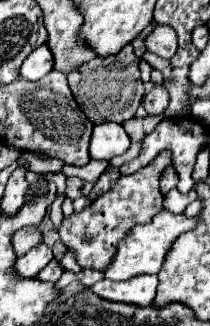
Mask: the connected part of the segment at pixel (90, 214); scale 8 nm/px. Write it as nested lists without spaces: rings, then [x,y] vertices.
[[[159,152],[147,166],[133,174],[121,174],[117,184],[97,196],[85,210],[79,214],[67,216],[59,228],[59,236],[67,248],[75,252],[77,264],[81,268],[93,268],[105,272],[113,258],[119,240],[137,224],[147,224],[155,216],[155,212],[163,210],[163,194],[159,190],[161,174],[171,164],[171,152]]]

